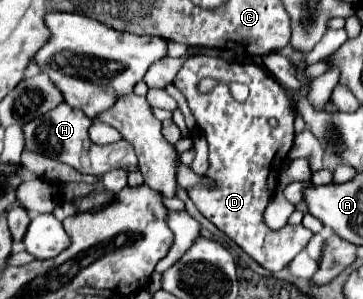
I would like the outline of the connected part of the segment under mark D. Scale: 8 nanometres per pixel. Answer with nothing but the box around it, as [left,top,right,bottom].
[173,55,313,271]

